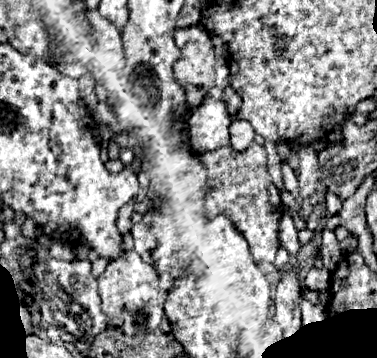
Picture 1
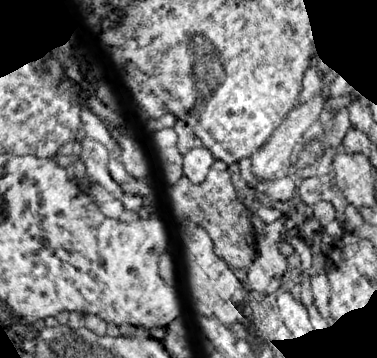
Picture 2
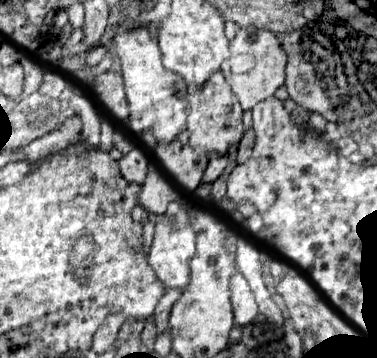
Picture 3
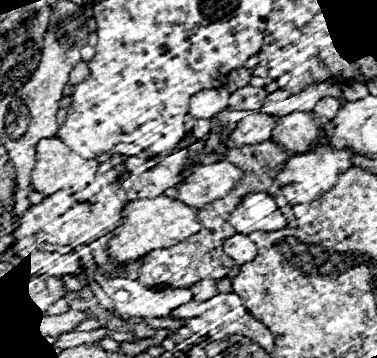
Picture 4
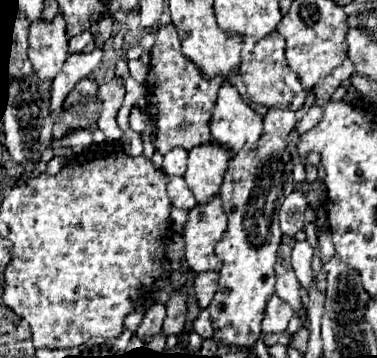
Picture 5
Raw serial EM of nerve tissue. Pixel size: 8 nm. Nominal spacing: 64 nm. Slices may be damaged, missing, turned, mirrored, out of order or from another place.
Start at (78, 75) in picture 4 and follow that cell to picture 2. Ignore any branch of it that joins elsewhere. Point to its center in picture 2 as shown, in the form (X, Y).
(96, 324)

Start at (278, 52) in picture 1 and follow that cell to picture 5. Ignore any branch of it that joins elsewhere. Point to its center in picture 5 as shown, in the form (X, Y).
(89, 244)

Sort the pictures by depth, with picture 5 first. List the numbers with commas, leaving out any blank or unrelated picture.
5, 1, 3, 2, 4

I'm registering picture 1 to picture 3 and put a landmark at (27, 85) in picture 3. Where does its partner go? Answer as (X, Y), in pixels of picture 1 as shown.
(362, 201)

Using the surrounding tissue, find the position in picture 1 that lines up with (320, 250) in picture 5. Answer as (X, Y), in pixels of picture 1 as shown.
(90, 86)

